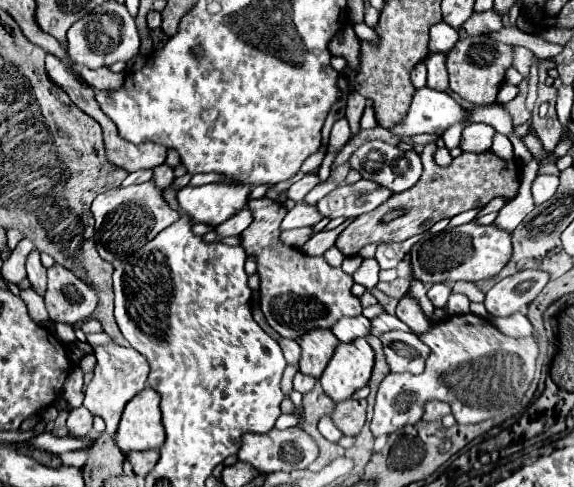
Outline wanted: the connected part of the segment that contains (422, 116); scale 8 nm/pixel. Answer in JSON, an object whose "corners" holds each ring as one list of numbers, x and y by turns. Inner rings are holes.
{"corners":[[420,88,414,94,410,112,402,120,402,124,392,128,392,134,398,138,410,138,414,134,434,134,442,136,442,132,452,124,470,124,470,112,462,108,454,98,446,92]]}

